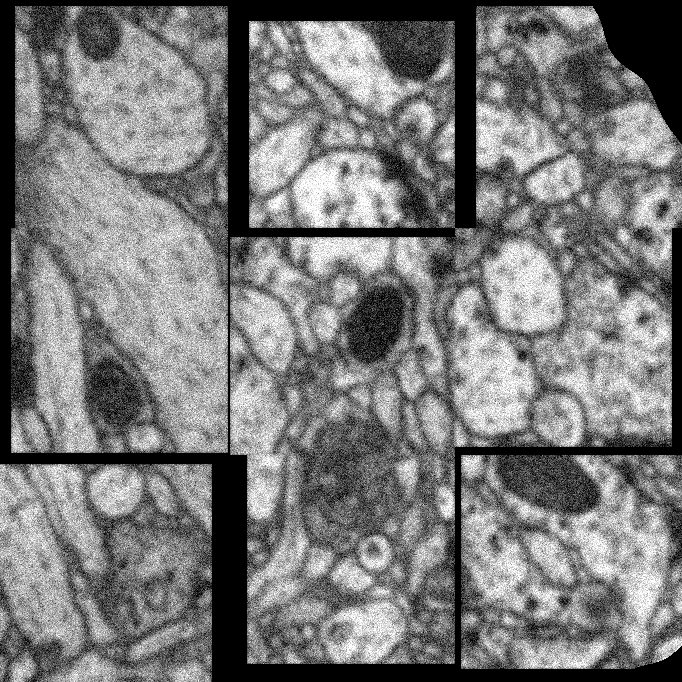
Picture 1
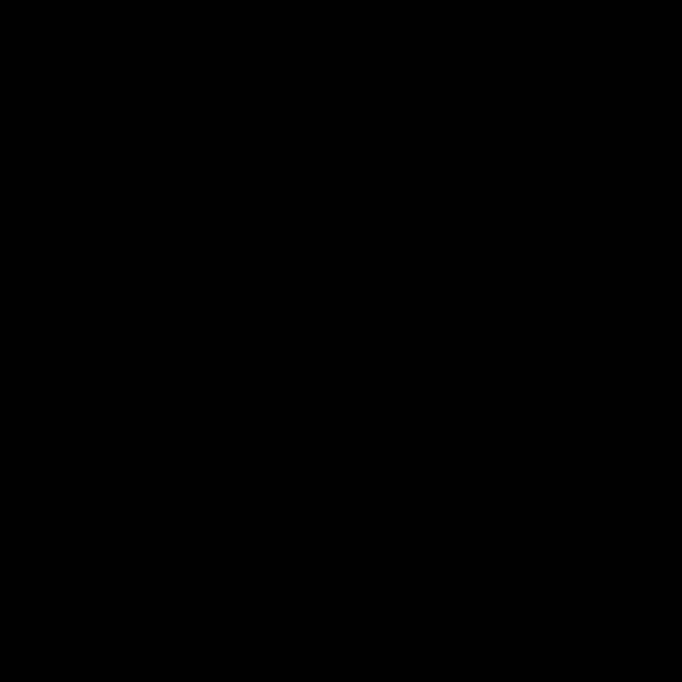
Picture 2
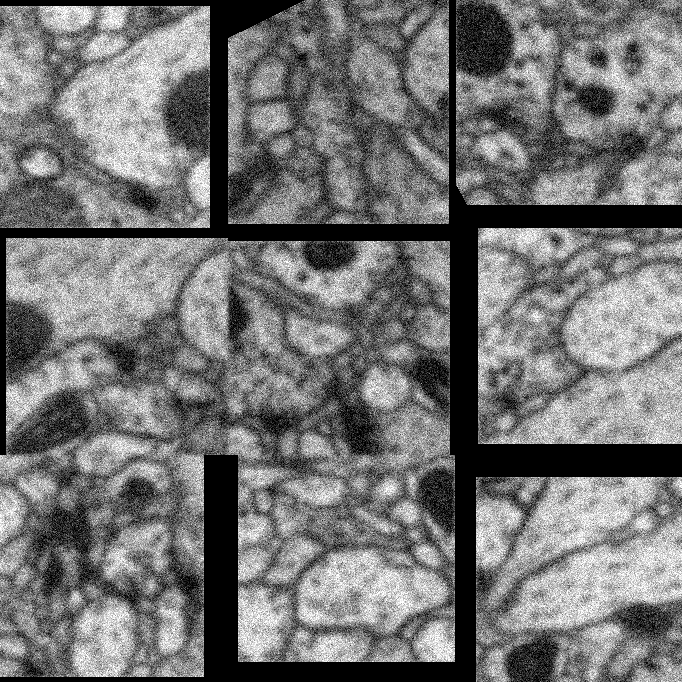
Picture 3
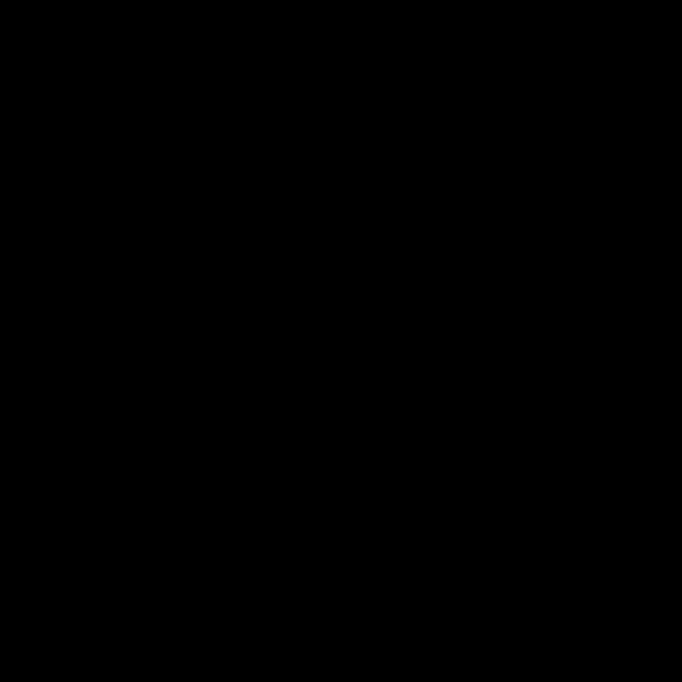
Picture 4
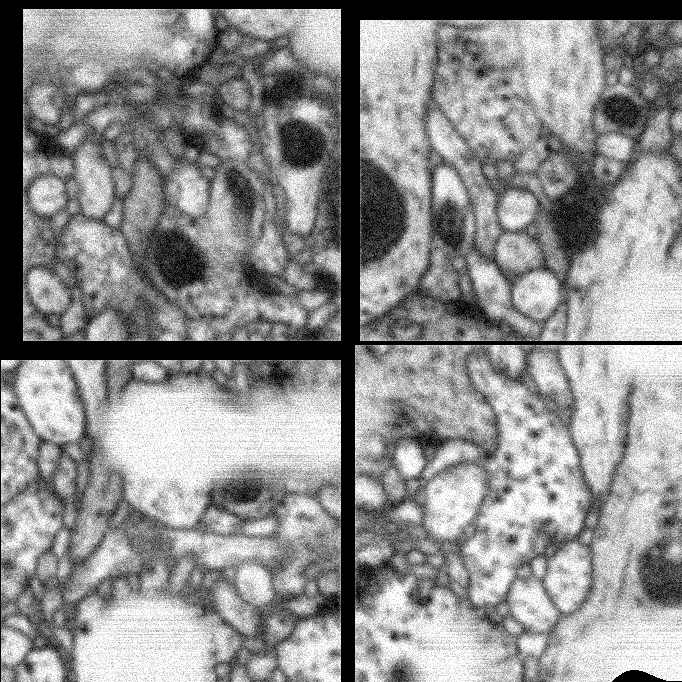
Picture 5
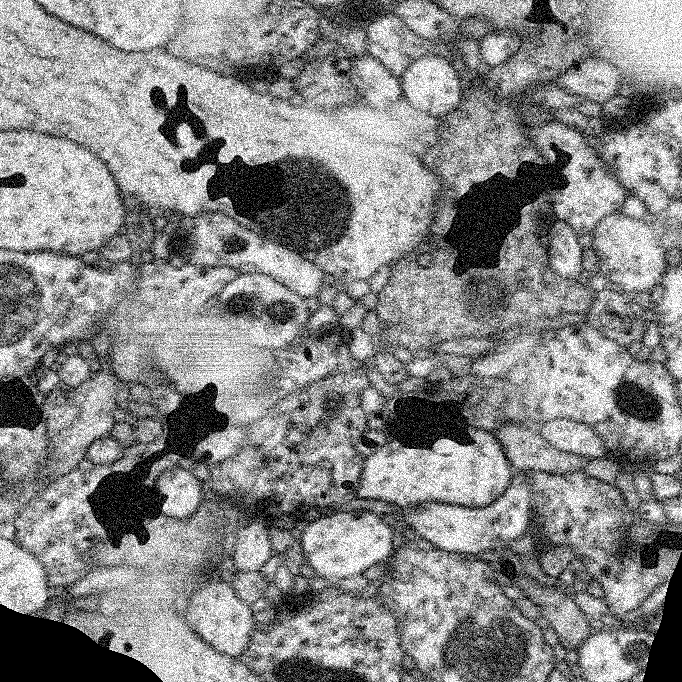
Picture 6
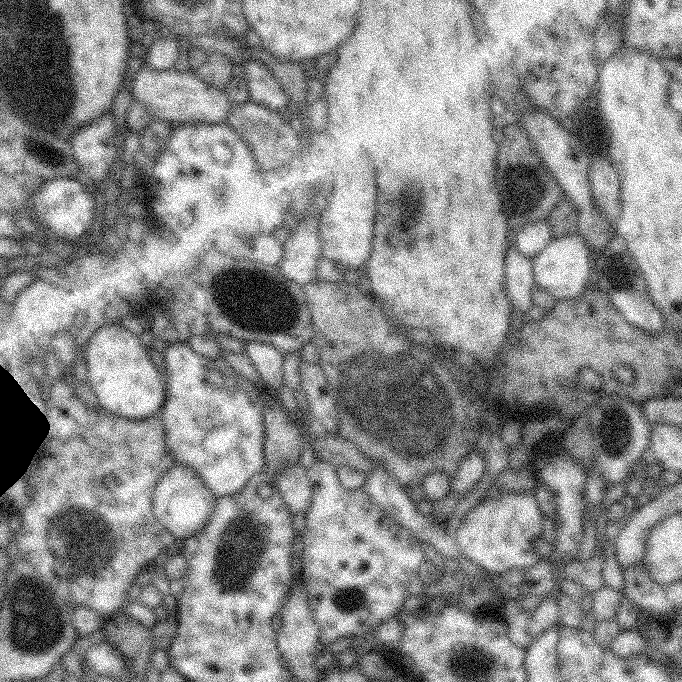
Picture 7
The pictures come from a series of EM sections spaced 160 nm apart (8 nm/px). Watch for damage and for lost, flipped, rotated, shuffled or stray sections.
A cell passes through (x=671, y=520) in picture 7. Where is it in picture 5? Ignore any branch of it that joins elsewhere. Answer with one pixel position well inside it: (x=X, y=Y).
(x=569, y=574)

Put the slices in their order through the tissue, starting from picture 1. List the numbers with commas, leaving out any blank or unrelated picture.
1, 7, 3, 6, 5

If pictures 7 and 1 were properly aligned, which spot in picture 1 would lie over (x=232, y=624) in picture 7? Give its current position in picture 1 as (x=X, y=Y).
(x=609, y=534)

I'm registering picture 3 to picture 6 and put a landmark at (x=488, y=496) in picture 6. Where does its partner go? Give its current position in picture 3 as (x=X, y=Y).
(x=313, y=616)

